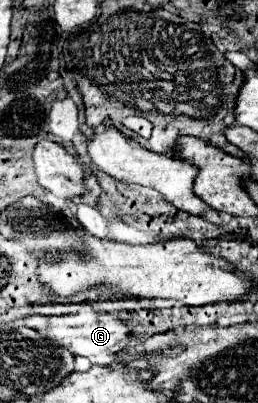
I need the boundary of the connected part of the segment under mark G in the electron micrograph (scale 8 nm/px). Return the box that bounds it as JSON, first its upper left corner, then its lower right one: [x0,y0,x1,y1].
[22,307,132,365]

